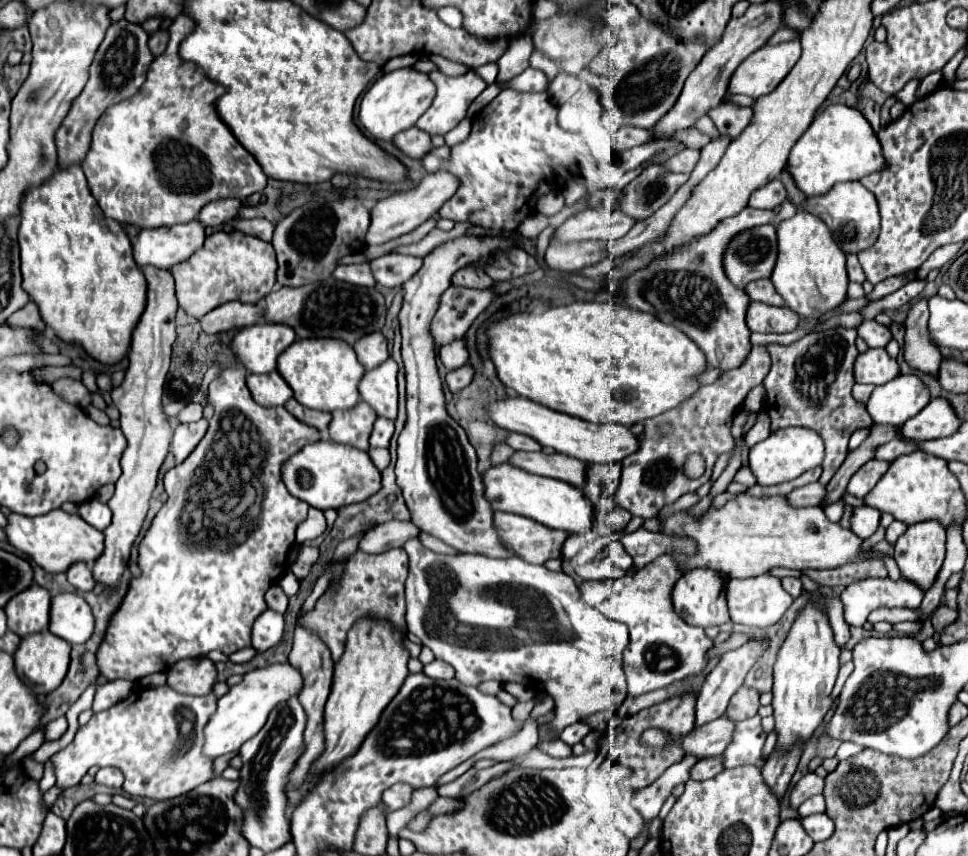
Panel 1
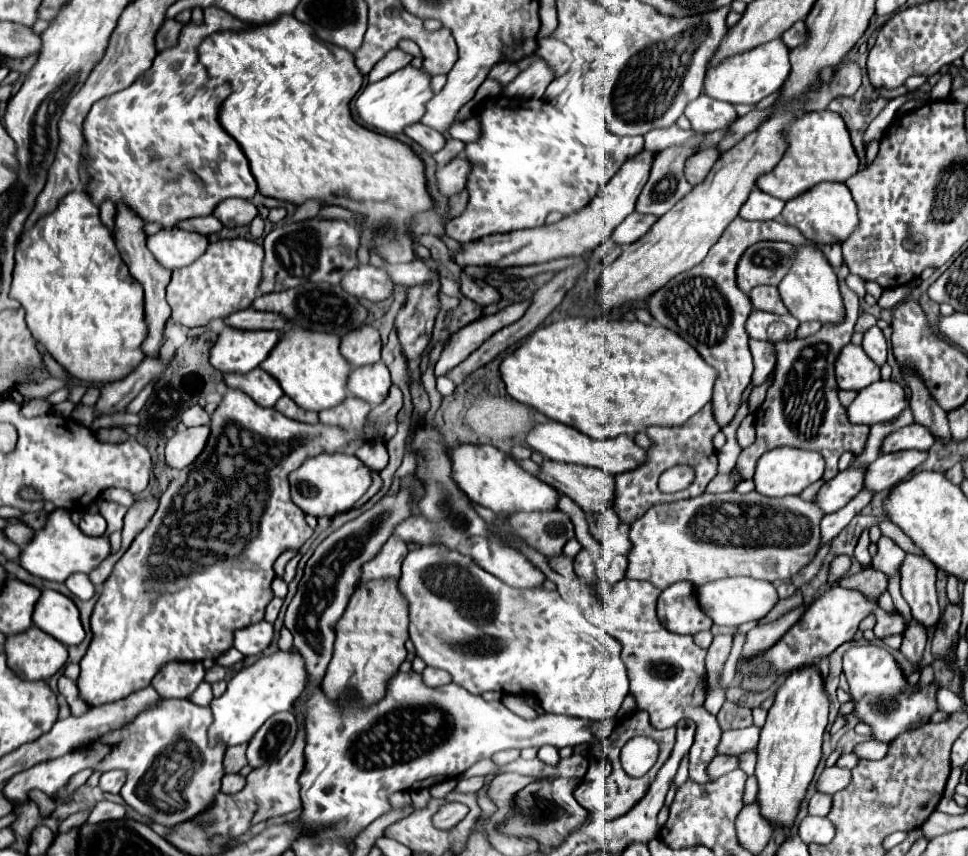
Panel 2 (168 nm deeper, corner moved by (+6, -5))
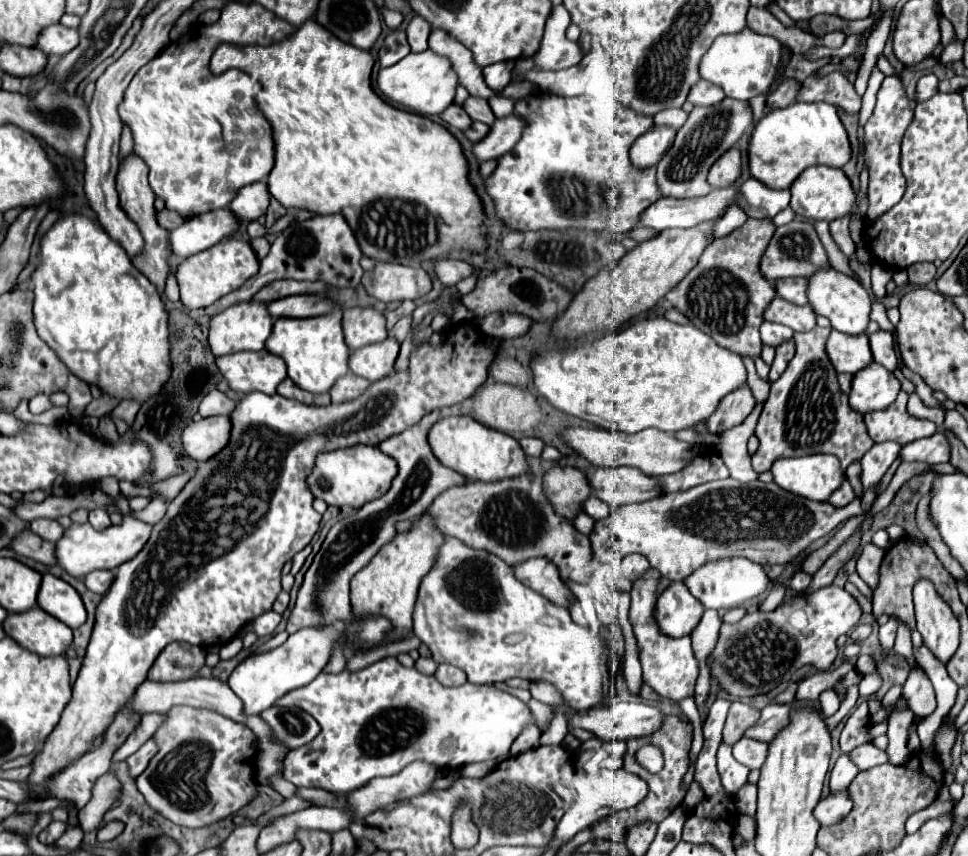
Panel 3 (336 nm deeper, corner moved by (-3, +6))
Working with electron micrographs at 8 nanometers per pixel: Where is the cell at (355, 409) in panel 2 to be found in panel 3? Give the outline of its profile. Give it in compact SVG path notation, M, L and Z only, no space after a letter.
M347 373L347 375L339 377L339 381L335 381L329 395L331 395L333 403L345 403L345 401L351 401L351 399L363 395L363 391L367 387L369 387L369 381L353 375L353 373Z

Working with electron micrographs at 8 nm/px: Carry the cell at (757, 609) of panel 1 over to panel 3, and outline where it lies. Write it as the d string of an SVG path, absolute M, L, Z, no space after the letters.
M743 557L711 561L707 565L701 565L695 573L691 573L691 577L685 579L685 585L691 591L691 595L697 601L701 601L701 605L707 609L741 607L745 601L755 599L759 593L763 593L767 589L767 583L769 583L769 577L765 575L763 567Z

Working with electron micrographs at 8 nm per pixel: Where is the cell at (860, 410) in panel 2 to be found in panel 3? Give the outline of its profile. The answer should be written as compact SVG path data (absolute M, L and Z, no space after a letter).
M871 363L863 371L853 375L849 405L859 413L879 411L889 407L899 391L901 385L897 377L877 363Z

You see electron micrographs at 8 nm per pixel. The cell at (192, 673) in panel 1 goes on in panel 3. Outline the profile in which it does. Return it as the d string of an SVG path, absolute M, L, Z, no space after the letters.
M171 643L149 669L149 681L183 681L195 677L195 673L205 665L207 651L203 647L187 643Z

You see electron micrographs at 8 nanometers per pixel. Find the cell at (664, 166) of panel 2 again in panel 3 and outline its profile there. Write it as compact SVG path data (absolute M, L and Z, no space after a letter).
M723 99L719 105L711 107L695 107L685 125L677 131L673 147L663 155L663 159L657 165L657 183L665 197L701 197L711 191L711 185L707 183L707 169L733 145L739 143L739 139L753 127L753 111L749 107L749 101L735 101L735 99Z

